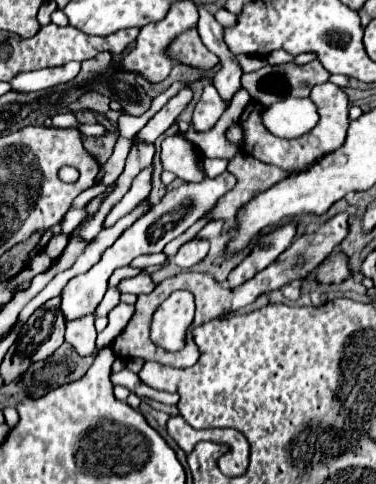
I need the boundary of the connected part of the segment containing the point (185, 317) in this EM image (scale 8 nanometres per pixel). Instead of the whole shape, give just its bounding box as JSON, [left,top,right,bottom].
[150,290,193,352]

